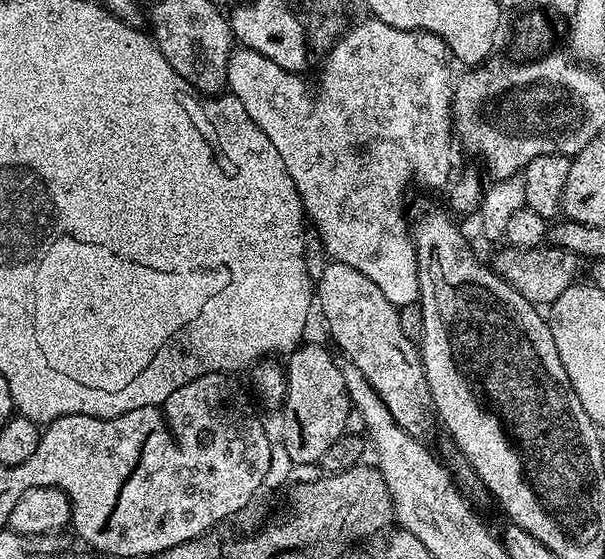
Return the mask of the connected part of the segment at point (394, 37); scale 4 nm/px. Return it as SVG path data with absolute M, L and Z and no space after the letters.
M367 17L364 23L359 23L355 28L344 30L339 39L331 46L326 54L327 61L323 65L323 77L319 81L319 88L315 96L307 88L302 74L281 69L281 65L269 61L269 57L261 57L261 53L246 49L232 50L229 57L229 69L227 70L227 87L230 94L235 95L245 105L245 113L253 117L253 121L273 141L273 149L285 161L285 169L289 177L293 177L293 185L297 185L297 193L303 202L303 210L310 226L319 234L323 247L327 250L327 259L336 263L344 263L352 266L358 272L369 277L377 285L377 289L388 297L391 304L401 308L407 304L416 303L420 295L420 279L417 273L417 257L415 256L415 240L412 228L407 227L407 186L410 183L420 183L423 187L446 188L452 182L451 175L451 139L453 143L453 120L451 118L451 106L455 100L456 76L451 76L451 63L453 56L451 50L437 37L428 31L406 31L397 29L393 25L385 25L385 21L374 17Z

